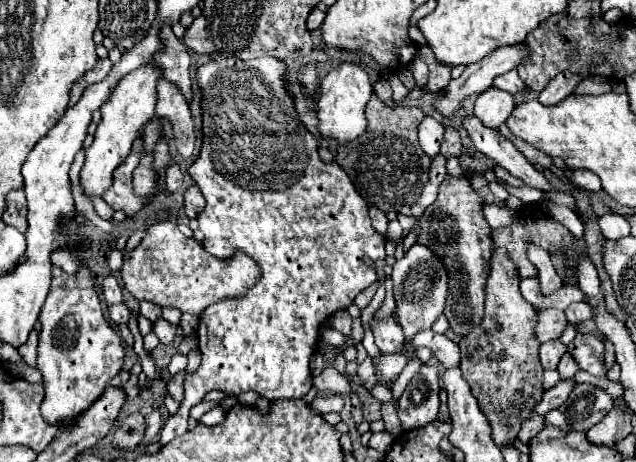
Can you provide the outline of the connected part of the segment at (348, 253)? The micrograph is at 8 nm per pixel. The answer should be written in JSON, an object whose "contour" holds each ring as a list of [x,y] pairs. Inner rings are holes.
{"contour":[[[254,58],[254,60],[212,60],[204,66],[198,68],[198,86],[202,90],[202,110],[204,110],[204,144],[202,144],[202,150],[200,150],[200,156],[198,160],[190,166],[190,176],[192,180],[196,182],[196,186],[200,188],[202,196],[206,198],[206,208],[204,212],[198,216],[198,226],[200,230],[204,232],[204,242],[202,246],[206,248],[206,252],[210,252],[214,258],[222,260],[222,262],[228,262],[236,252],[242,252],[246,254],[248,258],[252,258],[262,276],[260,280],[240,298],[226,298],[226,300],[220,300],[216,302],[214,306],[208,306],[204,310],[204,314],[200,316],[200,328],[198,328],[198,348],[202,352],[202,364],[198,366],[196,372],[188,374],[186,380],[184,380],[184,400],[178,408],[176,414],[168,416],[166,418],[166,426],[162,426],[160,430],[160,444],[166,446],[170,440],[182,436],[186,430],[188,430],[188,416],[190,416],[190,410],[202,402],[202,398],[210,392],[210,390],[224,390],[228,392],[230,396],[238,396],[242,392],[256,392],[260,394],[262,398],[266,400],[298,400],[298,398],[304,398],[306,392],[312,388],[312,372],[310,372],[310,356],[314,354],[316,350],[316,332],[318,332],[318,326],[328,318],[332,316],[336,310],[340,308],[346,308],[364,288],[368,288],[372,282],[378,280],[376,276],[376,270],[374,270],[374,264],[376,260],[382,260],[386,258],[386,252],[384,252],[384,244],[386,244],[386,238],[382,234],[378,234],[372,224],[370,224],[370,216],[368,216],[368,202],[362,200],[362,196],[356,192],[356,188],[350,184],[350,178],[346,176],[346,172],[342,168],[338,168],[338,164],[324,164],[318,156],[318,142],[316,138],[304,128],[304,124],[298,120],[296,116],[296,110],[294,110],[294,102],[292,98],[288,96],[286,88],[284,88],[284,74],[286,74],[286,68],[280,60],[276,58]]]}

